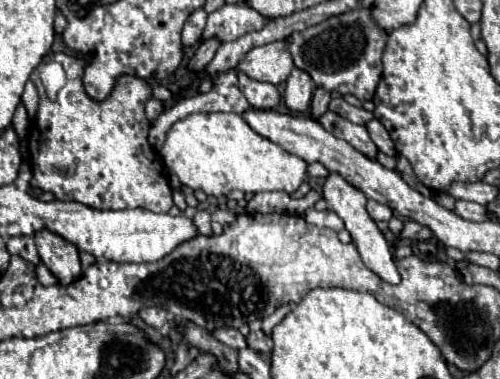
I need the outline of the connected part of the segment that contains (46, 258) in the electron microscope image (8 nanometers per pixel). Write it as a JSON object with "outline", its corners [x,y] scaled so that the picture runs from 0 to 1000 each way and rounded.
{"outline":[[[92,602],[68,612],[68,633],[84,691],[100,707],[100,718],[116,734],[120,749],[140,749],[160,734],[164,707],[148,644]]]}

